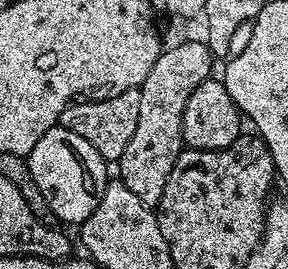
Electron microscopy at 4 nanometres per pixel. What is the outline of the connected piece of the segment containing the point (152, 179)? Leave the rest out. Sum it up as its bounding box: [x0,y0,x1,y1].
[118,40,214,207]

